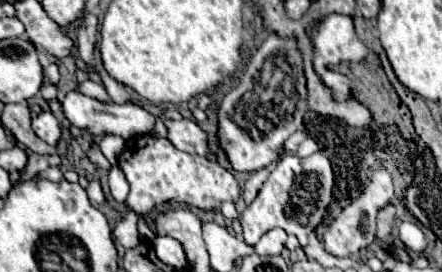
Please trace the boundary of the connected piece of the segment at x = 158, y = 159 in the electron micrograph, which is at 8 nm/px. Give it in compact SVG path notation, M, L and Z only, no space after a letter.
M137 135L125 143L125 149L119 155L119 167L125 173L131 191L125 199L125 205L137 213L139 223L139 239L145 243L153 241L153 231L145 221L145 215L163 203L185 203L203 211L221 211L223 201L235 203L241 197L239 183L223 169L219 163L213 163L199 155L189 155L179 151L169 139L155 135Z

